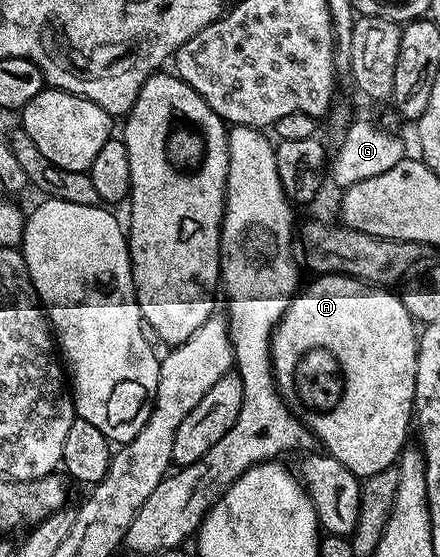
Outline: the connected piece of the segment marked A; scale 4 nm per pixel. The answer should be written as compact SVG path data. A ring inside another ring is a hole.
M340 273L319 275L311 286L304 288L291 298L291 305L285 315L275 326L271 334L271 371L275 375L275 385L293 416L314 433L316 442L331 456L337 458L349 471L362 479L369 475L377 475L377 471L392 468L398 462L399 454L403 452L407 441L407 428L413 425L413 406L415 404L415 364L417 363L417 322L405 307L402 296L387 287L376 287L359 281L357 278L343 276Z

